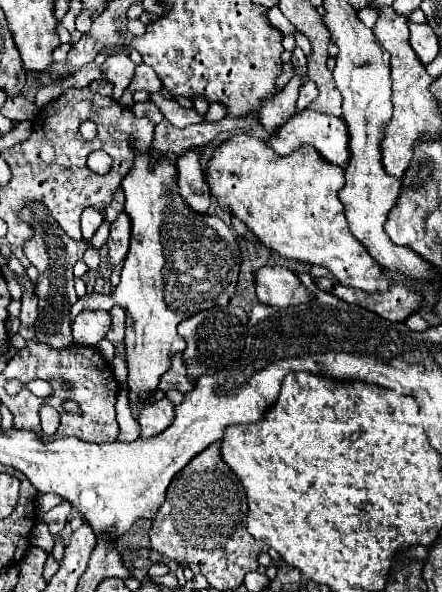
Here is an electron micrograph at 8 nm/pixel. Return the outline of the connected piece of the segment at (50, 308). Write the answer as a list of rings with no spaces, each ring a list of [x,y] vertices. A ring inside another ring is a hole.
[[[27,203],[19,211],[19,217],[25,223],[31,223],[33,237],[23,243],[23,253],[25,257],[37,267],[39,271],[39,283],[35,287],[35,293],[39,295],[39,319],[35,325],[37,339],[47,343],[49,347],[71,347],[75,341],[71,339],[71,321],[69,321],[69,307],[77,301],[75,289],[73,289],[73,265],[83,257],[87,243],[85,241],[75,241],[71,239],[51,215],[47,215],[47,207],[41,203]]]

